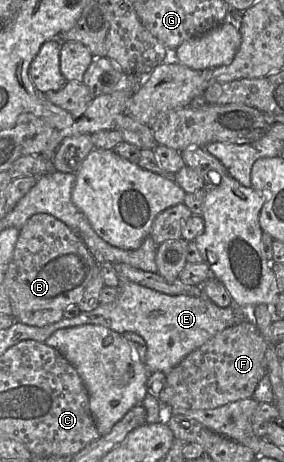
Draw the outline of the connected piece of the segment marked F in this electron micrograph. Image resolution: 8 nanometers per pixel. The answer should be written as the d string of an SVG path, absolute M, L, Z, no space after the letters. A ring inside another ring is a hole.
M240 320L189 353L172 368L166 374L166 384L158 400L169 408L206 410L253 397L259 381L267 374L267 349L268 341L256 324Z

